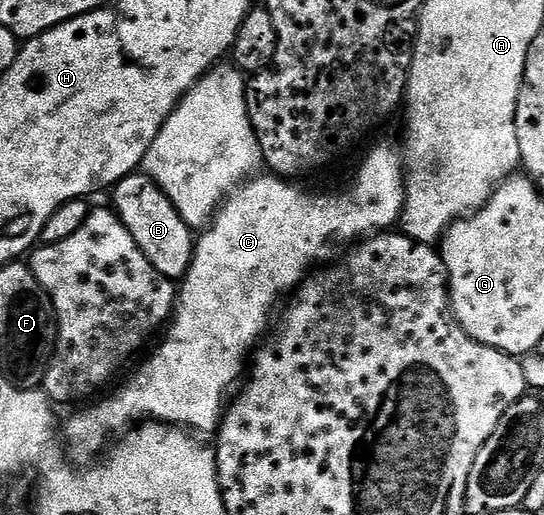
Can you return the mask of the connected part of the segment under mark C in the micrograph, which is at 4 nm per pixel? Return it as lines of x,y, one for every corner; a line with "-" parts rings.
386,144
367,154
366,161
358,168
354,185
347,192
305,192
297,188
297,183
283,177
262,175
245,181
219,207
208,227
197,237
190,268
176,288
174,315
168,324
170,333
166,341
139,366
138,373
119,392
76,413
67,422
66,436
80,451
96,452
104,448
117,435
114,424
126,430
139,422
154,421
185,426
194,434
217,433
227,403
226,388
243,379
248,357
267,335
266,327
278,304
278,295
289,297
311,269
323,263
321,260
329,254
333,240
349,245
393,229
399,223
406,201
403,157
399,149
397,152

